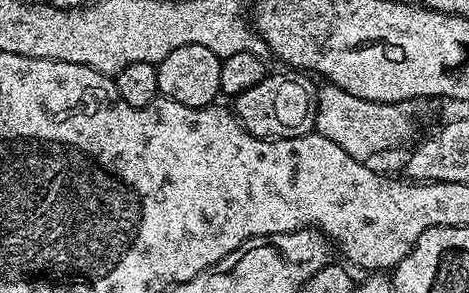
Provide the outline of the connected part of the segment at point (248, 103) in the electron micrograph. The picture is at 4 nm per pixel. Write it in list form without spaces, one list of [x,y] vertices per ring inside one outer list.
[[[282,70],[274,76],[268,74],[263,77],[257,86],[252,86],[250,90],[245,90],[240,96],[234,97],[233,115],[242,124],[244,130],[254,136],[259,136],[263,140],[288,140],[298,136],[306,136],[308,132],[316,131],[315,112],[319,109],[319,94],[317,84],[310,75],[299,70]]]

